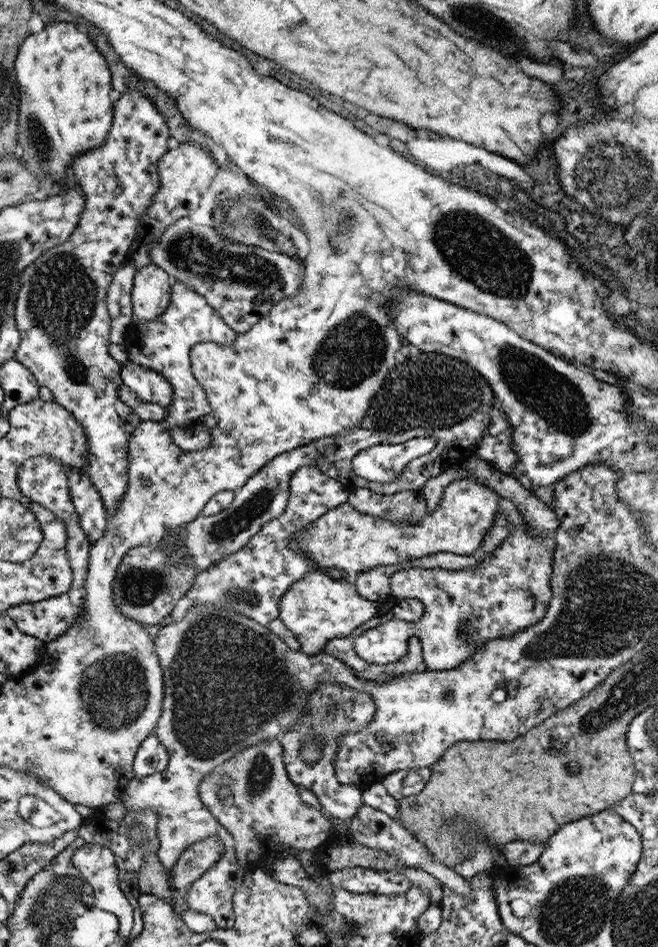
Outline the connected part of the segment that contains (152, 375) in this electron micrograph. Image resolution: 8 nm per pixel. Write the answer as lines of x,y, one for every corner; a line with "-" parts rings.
135,361
124,362
120,374
124,386
136,392
142,400
162,406
168,406
173,402
172,384
162,374
139,366

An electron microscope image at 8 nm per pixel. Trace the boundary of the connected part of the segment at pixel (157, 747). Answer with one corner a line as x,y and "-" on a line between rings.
152,732
149,738
141,744
141,748
138,748
133,765
134,776
142,778
148,775
156,775
162,772
168,764
169,752
166,751
166,747
156,736
156,732

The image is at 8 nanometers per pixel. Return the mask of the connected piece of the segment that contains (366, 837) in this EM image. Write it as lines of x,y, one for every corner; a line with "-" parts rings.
368,805
358,808
358,812
350,820
350,832
353,832
353,838
357,844
362,844
364,847
374,848
394,856
405,867
415,867
430,874
433,878
438,878
443,883
443,886
454,889
454,892
460,893
465,898
472,896
470,885
464,880
464,877
437,862
425,844
417,840
410,829
400,825
397,819
393,819
385,812

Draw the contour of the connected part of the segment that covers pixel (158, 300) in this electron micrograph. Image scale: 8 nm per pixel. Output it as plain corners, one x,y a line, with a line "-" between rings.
154,263
144,265
138,270
131,292
133,318
140,322
160,318
170,306
171,283
169,273

